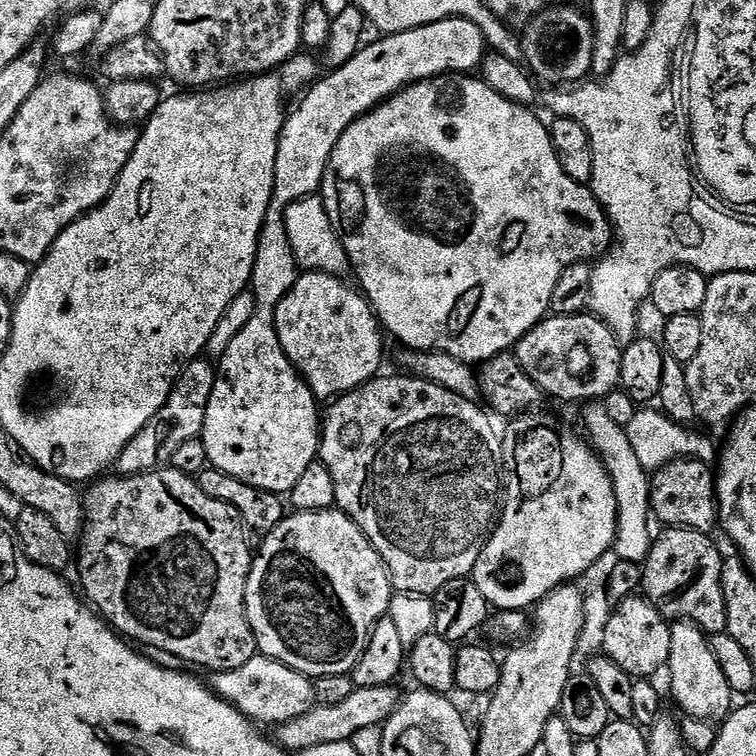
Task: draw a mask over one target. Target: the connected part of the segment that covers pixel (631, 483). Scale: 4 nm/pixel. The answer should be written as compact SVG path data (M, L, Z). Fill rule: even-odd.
M588 402L583 405L583 408L585 422L592 424L590 436L594 440L592 441L594 451L603 462L609 478L612 479L614 494L617 498L617 532L614 551L621 561L643 565L648 557L648 551L652 549L654 539L653 521L650 519L652 481L649 469L644 469L644 464L640 461L631 438L628 437L629 429L618 426L618 422L613 422L610 414L606 414L606 406L602 402Z

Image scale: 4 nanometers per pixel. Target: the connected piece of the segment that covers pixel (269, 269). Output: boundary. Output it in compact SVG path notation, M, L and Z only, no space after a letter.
M461 16L446 18L442 22L430 22L414 30L384 34L376 39L380 40L374 41L373 44L365 43L360 51L354 54L354 58L350 58L350 62L346 62L340 68L331 69L327 73L329 76L321 75L303 93L304 101L293 112L291 109L285 115L278 138L278 158L274 162L272 201L266 210L264 225L258 238L258 250L250 281L250 291L256 297L256 309L250 322L246 322L246 326L242 326L242 330L234 334L230 346L226 346L226 354L218 358L214 394L210 394L210 406L206 406L202 439L206 446L209 465L267 492L288 494L294 486L298 486L298 478L302 478L302 474L306 474L306 470L310 470L310 466L317 463L322 431L322 412L321 409L316 409L316 396L308 389L304 377L297 372L290 358L282 350L282 342L276 329L276 307L294 286L296 279L302 275L300 263L290 246L290 234L286 234L285 210L294 202L317 195L323 189L324 175L338 146L338 138L342 138L342 134L346 134L348 127L358 118L362 118L397 92L410 87L411 84L417 84L420 80L471 73L479 69L486 55L482 30L478 30L474 22Z

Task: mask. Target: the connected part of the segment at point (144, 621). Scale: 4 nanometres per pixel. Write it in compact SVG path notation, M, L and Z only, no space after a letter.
M171 466L156 468L153 472L143 472L137 476L112 474L109 480L104 479L97 479L89 487L93 488L84 496L86 531L78 540L78 564L80 560L78 588L83 599L121 636L137 645L149 644L150 647L157 648L160 652L169 652L170 655L177 656L178 659L185 660L188 664L209 668L209 673L212 674L238 670L238 666L246 666L246 662L250 662L250 658L254 658L258 654L256 635L252 633L248 616L244 613L246 582L252 569L254 548L248 545L249 537L246 535L244 525L240 523L240 515L236 513L234 506L230 506L218 498L210 498L210 494L205 494L193 477L182 474Z

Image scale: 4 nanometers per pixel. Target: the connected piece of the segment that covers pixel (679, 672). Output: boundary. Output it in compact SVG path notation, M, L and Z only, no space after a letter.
M678 620L672 624L666 676L672 679L672 696L677 706L685 712L685 717L723 722L728 719L728 713L733 711L734 693L730 682L726 682L726 674L722 674L722 666L718 666L718 658L714 658L712 641L690 620Z

